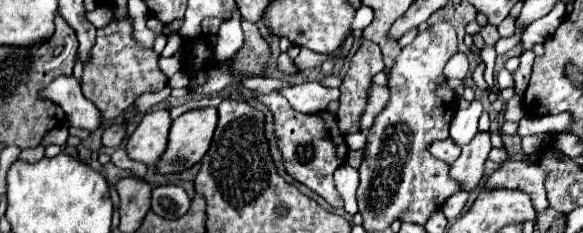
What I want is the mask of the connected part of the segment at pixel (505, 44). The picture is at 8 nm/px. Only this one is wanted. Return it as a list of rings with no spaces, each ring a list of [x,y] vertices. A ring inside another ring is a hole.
[[[516,28],[513,36],[509,38],[500,38],[495,45],[495,50],[498,53],[498,55],[503,55],[508,50],[516,46],[522,37],[523,31],[524,30],[521,28]]]

